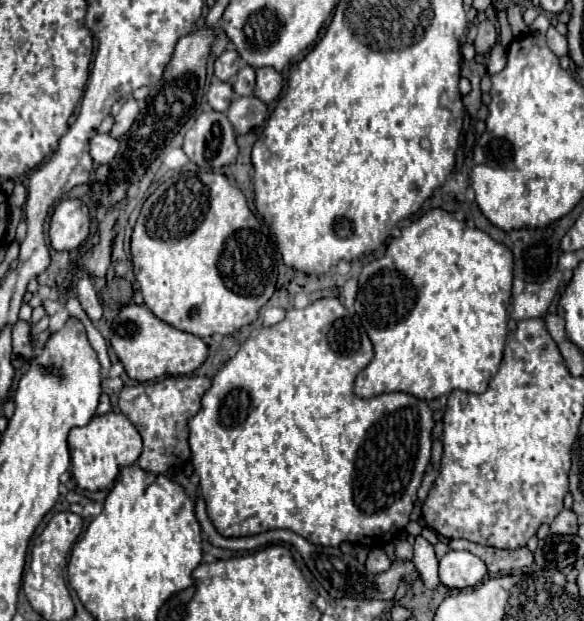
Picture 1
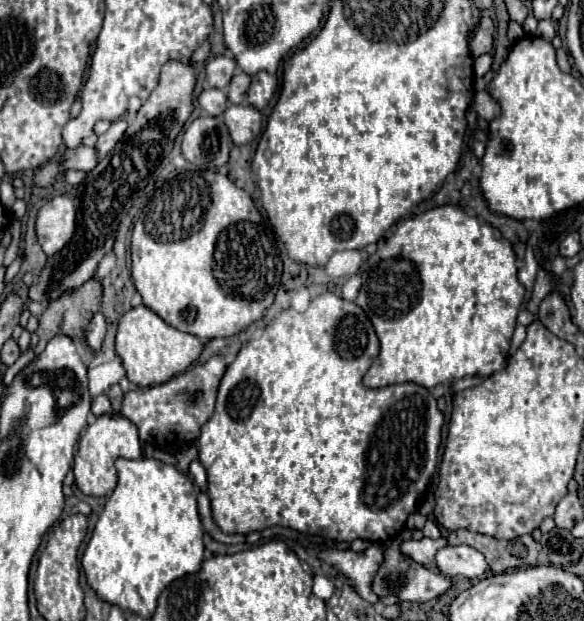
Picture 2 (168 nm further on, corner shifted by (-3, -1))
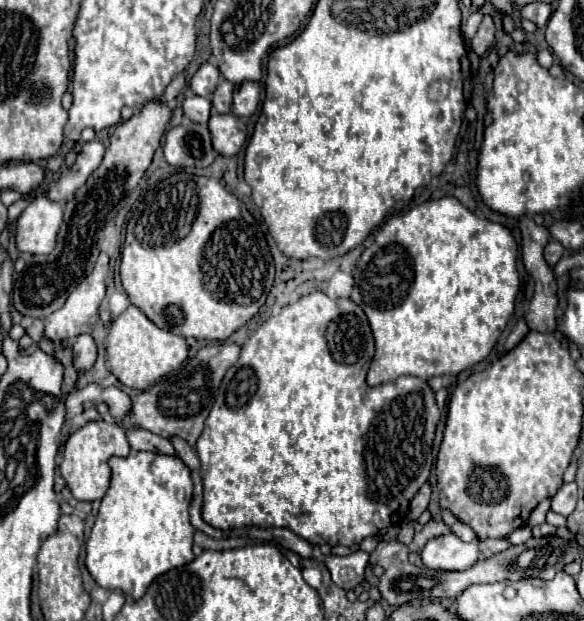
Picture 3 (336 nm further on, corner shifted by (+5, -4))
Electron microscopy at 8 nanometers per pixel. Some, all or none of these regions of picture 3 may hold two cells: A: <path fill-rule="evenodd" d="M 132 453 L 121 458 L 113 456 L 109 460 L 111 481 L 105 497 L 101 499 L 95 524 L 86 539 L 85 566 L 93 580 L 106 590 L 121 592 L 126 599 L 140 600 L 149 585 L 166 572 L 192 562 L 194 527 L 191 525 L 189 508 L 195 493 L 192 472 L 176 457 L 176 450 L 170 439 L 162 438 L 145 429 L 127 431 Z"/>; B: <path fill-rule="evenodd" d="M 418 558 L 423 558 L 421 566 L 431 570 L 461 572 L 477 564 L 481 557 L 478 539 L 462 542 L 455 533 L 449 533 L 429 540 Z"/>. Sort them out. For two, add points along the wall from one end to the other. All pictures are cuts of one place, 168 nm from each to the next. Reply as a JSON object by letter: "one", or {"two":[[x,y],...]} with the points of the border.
{"A":{"two":[[133,452],[136,450],[146,450],[175,456]]},"B":"one"}

